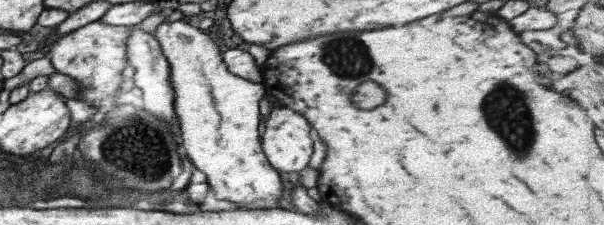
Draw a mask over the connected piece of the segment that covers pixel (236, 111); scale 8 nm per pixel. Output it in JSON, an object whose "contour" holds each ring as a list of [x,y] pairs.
{"contour":[[[182,20],[161,22],[152,33],[170,66],[170,81],[174,89],[174,111],[181,125],[183,153],[206,175],[210,193],[217,200],[239,203],[244,209],[278,208],[284,186],[280,174],[267,160],[260,141],[260,100],[266,97],[266,89],[228,71],[218,44],[199,27]]]}

